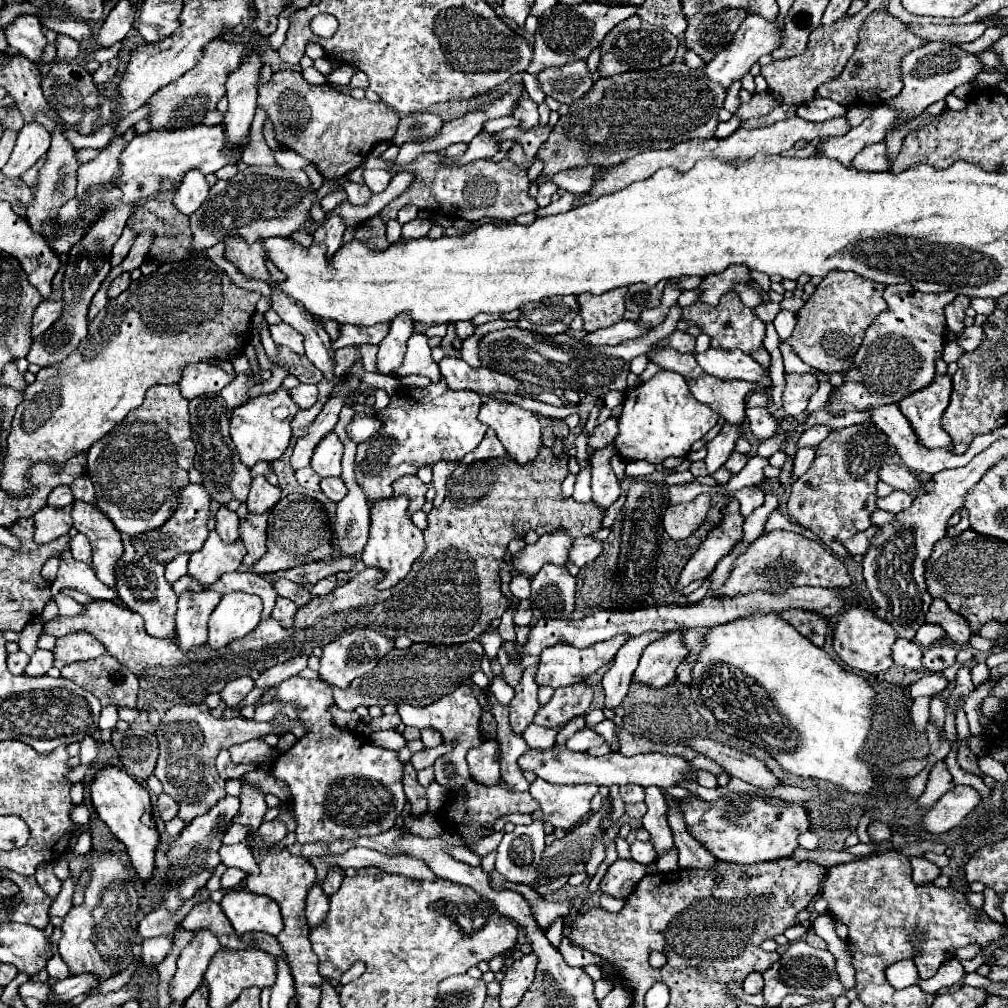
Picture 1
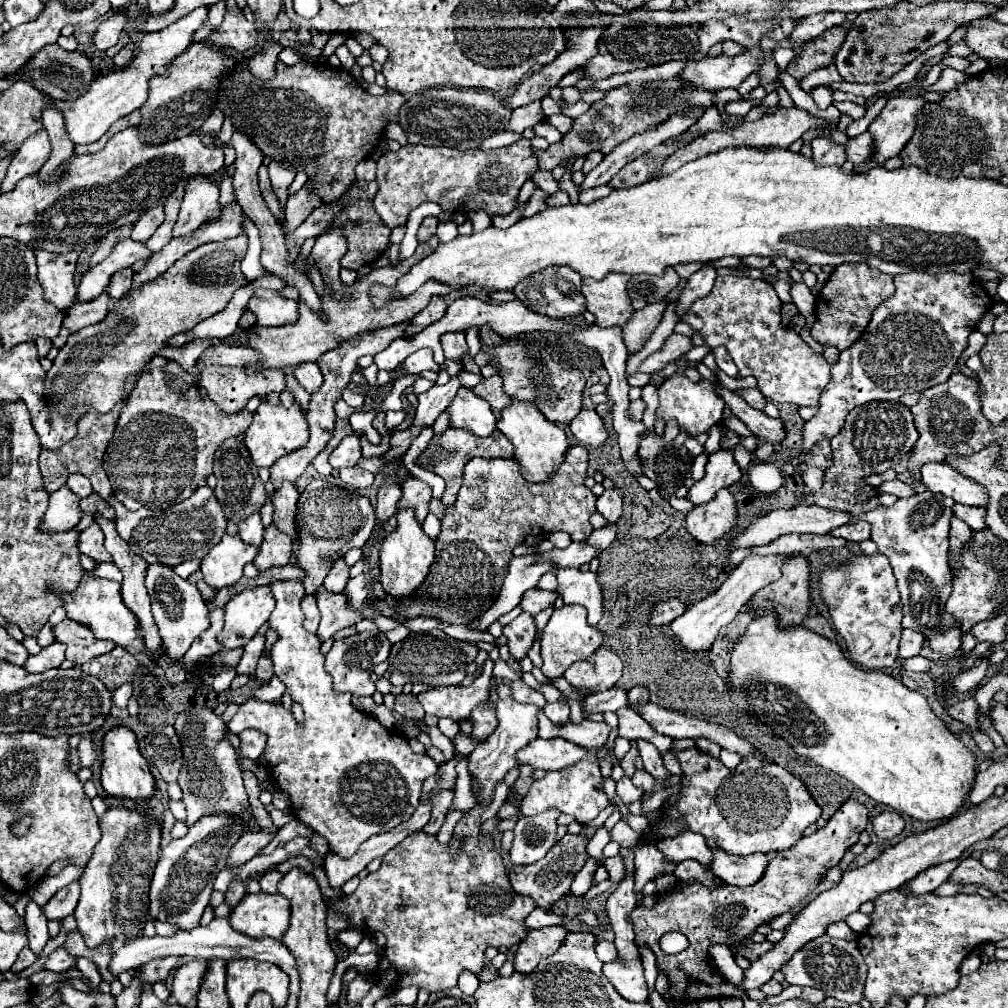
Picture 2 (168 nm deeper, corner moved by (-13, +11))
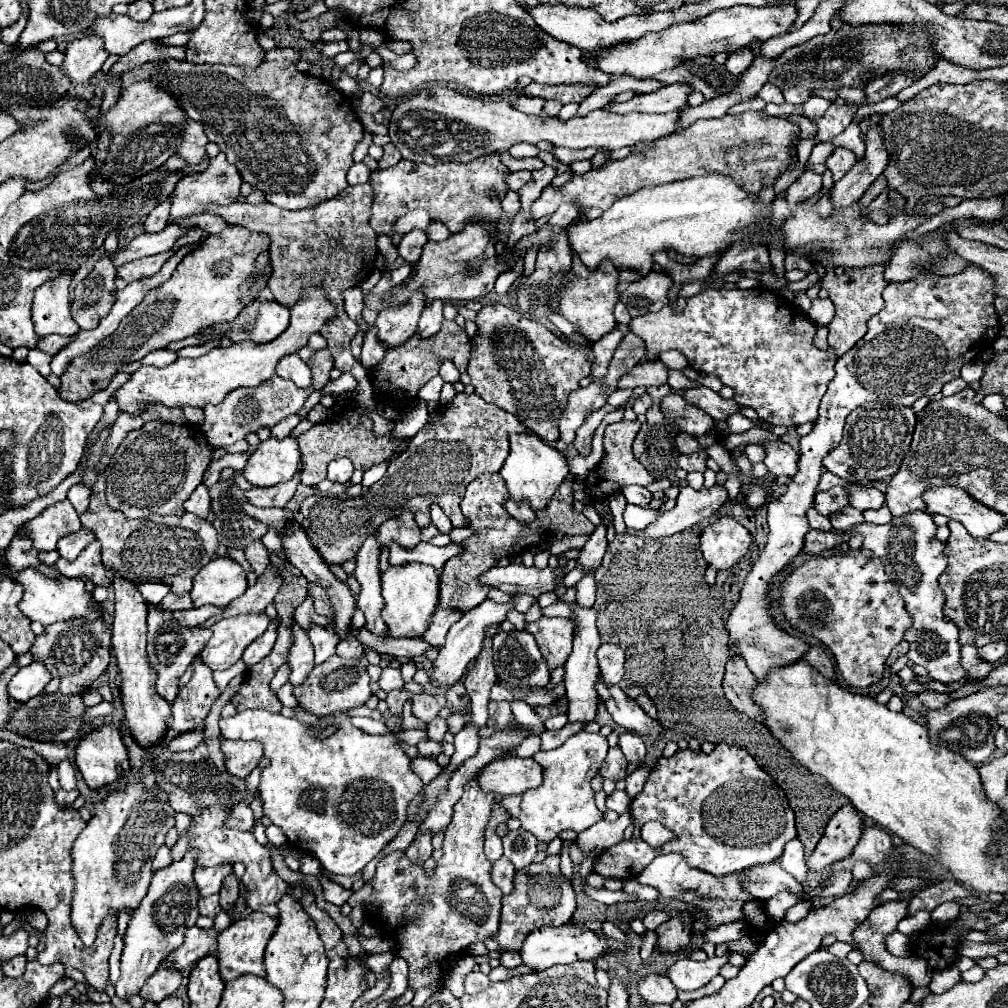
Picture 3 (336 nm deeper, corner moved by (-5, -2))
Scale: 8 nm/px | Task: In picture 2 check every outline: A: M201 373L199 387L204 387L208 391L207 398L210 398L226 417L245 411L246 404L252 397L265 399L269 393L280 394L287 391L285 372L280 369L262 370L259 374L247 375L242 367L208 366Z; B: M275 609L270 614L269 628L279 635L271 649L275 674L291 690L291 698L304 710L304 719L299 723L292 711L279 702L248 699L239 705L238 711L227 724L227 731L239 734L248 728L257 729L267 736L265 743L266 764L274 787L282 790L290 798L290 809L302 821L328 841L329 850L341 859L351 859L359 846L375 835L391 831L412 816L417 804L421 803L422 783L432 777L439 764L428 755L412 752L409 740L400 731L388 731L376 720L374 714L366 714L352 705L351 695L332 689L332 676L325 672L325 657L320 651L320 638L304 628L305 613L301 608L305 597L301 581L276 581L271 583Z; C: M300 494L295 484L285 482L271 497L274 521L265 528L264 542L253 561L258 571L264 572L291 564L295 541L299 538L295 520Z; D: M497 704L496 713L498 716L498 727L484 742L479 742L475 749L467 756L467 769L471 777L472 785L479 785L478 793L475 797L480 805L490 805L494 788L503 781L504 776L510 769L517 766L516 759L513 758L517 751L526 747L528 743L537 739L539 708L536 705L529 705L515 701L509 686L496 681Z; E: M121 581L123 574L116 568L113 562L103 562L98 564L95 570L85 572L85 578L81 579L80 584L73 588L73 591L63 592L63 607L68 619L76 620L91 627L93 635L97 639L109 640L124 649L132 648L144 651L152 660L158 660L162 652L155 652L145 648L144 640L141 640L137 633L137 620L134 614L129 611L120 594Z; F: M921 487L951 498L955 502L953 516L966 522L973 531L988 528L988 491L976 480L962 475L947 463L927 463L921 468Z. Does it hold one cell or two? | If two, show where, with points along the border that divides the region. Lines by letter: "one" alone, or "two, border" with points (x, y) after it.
A: one
B: one
C: two, border (274, 523), (277, 528), (287, 534), (294, 542)
D: one
E: two, border (85, 578), (88, 576), (98, 576), (109, 580), (116, 580), (120, 583)
F: two, border (955, 503), (983, 506), (985, 508)

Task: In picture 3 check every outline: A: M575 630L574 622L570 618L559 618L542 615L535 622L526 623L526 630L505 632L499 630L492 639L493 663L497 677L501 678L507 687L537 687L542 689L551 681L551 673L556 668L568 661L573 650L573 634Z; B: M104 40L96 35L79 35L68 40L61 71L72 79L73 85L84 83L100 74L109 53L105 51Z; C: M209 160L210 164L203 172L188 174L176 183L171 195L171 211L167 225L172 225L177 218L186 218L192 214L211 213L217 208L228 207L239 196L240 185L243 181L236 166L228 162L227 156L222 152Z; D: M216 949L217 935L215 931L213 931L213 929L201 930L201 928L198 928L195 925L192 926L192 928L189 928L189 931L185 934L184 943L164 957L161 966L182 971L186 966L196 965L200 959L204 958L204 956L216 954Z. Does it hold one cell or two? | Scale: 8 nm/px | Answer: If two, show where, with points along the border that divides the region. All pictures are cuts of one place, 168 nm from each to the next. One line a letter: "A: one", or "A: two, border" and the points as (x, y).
A: two, border (526, 631), (535, 639), (539, 652), (550, 673)
B: one
C: one
D: one

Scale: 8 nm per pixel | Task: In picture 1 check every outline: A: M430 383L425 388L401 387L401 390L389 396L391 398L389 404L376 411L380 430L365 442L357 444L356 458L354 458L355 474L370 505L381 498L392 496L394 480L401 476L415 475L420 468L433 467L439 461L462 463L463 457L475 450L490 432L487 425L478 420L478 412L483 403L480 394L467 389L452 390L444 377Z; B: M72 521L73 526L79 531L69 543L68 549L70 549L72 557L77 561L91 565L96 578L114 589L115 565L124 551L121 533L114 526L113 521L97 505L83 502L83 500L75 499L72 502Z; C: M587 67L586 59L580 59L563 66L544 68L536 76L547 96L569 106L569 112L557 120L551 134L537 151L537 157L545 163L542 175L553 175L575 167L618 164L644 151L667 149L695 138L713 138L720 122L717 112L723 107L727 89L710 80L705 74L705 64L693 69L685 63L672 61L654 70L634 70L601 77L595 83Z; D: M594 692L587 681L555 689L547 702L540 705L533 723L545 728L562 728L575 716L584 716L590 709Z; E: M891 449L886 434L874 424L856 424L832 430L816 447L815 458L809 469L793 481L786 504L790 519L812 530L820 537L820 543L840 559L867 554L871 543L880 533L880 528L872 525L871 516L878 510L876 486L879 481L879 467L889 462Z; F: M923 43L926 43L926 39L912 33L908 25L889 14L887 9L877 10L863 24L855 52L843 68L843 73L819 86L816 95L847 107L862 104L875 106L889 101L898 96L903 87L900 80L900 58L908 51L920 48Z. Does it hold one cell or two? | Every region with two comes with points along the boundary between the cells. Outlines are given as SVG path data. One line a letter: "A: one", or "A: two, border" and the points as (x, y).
A: one
B: two, border (79, 533), (81, 532), (88, 540), (91, 549), (91, 564)
C: two, border (594, 83), (581, 97), (568, 105)
D: one
E: two, border (872, 525), (859, 531), (845, 543), (846, 549), (852, 555)
F: one

